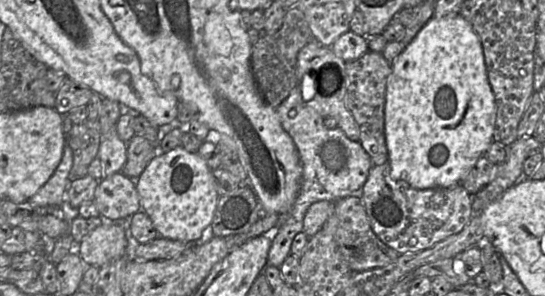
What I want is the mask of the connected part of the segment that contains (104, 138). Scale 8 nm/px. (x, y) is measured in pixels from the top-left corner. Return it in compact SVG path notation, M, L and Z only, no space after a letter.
M113 127L107 133L100 134L98 158L102 167L102 178L105 179L121 172L127 158L126 144L117 135Z

